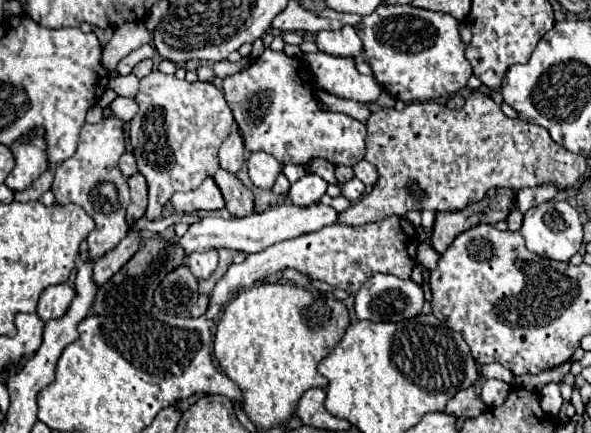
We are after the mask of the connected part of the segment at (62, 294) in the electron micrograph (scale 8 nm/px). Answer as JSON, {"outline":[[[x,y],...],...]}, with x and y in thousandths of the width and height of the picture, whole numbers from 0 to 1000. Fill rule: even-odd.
{"outline":[[[96,654],[96,658],[80,663],[69,677],[69,691],[63,704],[66,732],[73,732],[73,741],[103,732],[113,718],[113,704],[120,704],[124,681],[127,681],[127,672],[117,654]]]}

